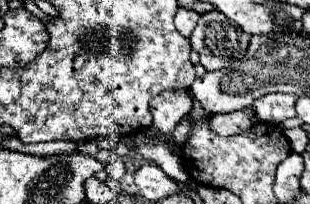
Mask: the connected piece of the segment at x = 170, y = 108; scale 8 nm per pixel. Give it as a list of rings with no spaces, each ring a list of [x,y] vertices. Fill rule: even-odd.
[[[164,91],[150,101],[150,113],[154,119],[152,125],[166,139],[168,147],[172,147],[172,129],[176,129],[176,123],[188,115],[190,107],[192,97],[188,91]]]

